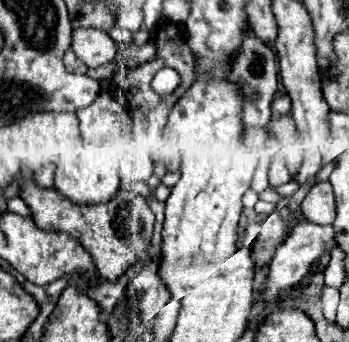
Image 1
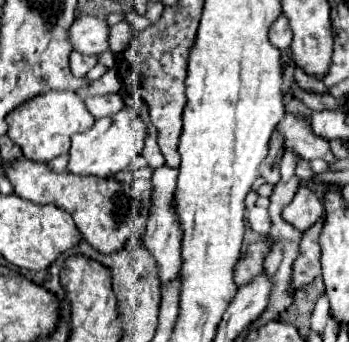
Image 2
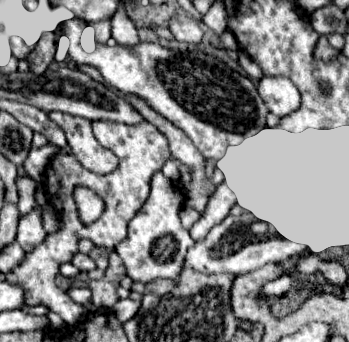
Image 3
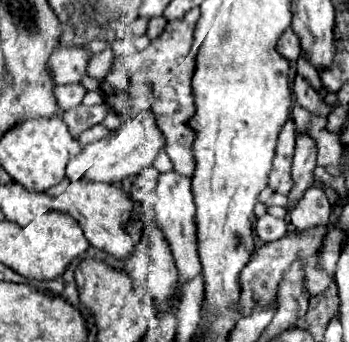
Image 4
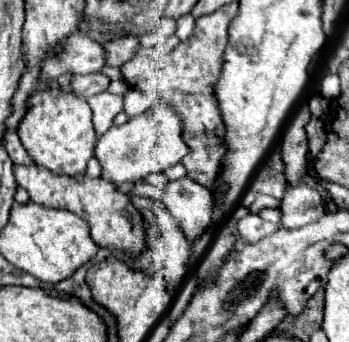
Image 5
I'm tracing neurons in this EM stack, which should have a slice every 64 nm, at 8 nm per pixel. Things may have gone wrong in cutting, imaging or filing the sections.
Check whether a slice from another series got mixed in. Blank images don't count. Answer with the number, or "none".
3

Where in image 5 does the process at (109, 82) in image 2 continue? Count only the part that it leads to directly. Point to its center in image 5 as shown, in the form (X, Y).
(105, 106)

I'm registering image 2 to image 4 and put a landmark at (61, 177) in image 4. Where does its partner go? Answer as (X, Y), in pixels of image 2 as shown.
(67, 146)

